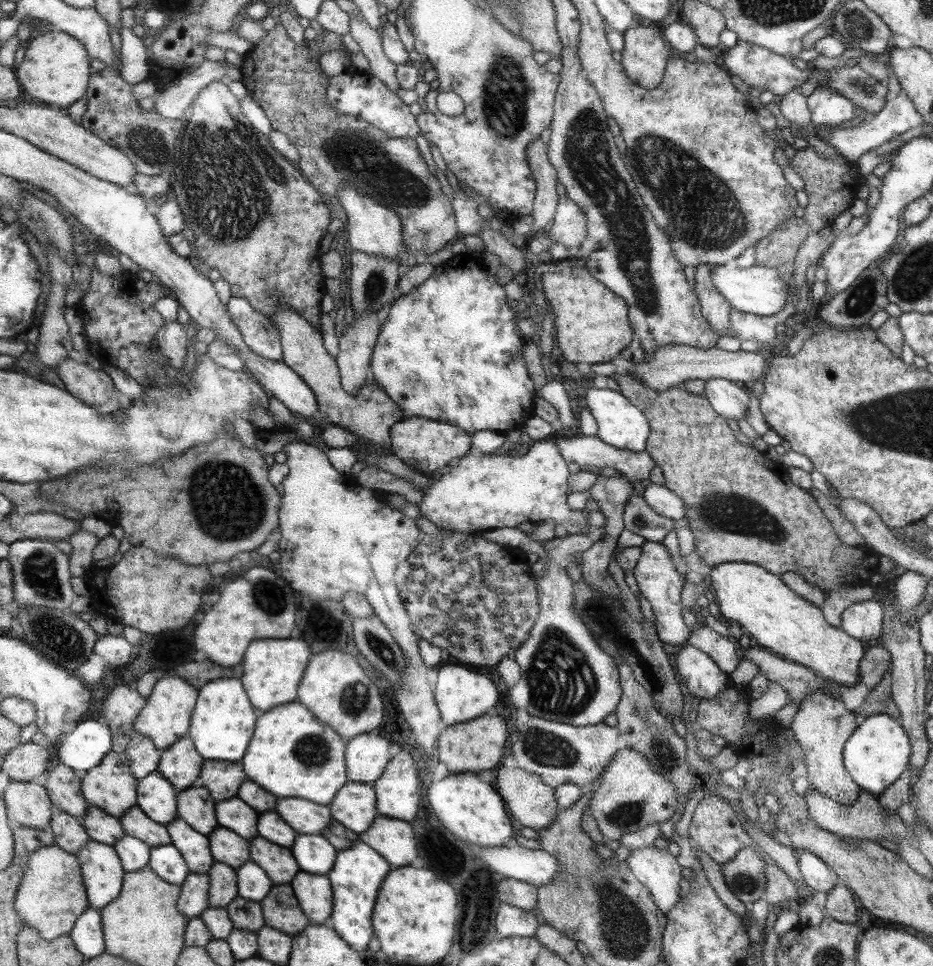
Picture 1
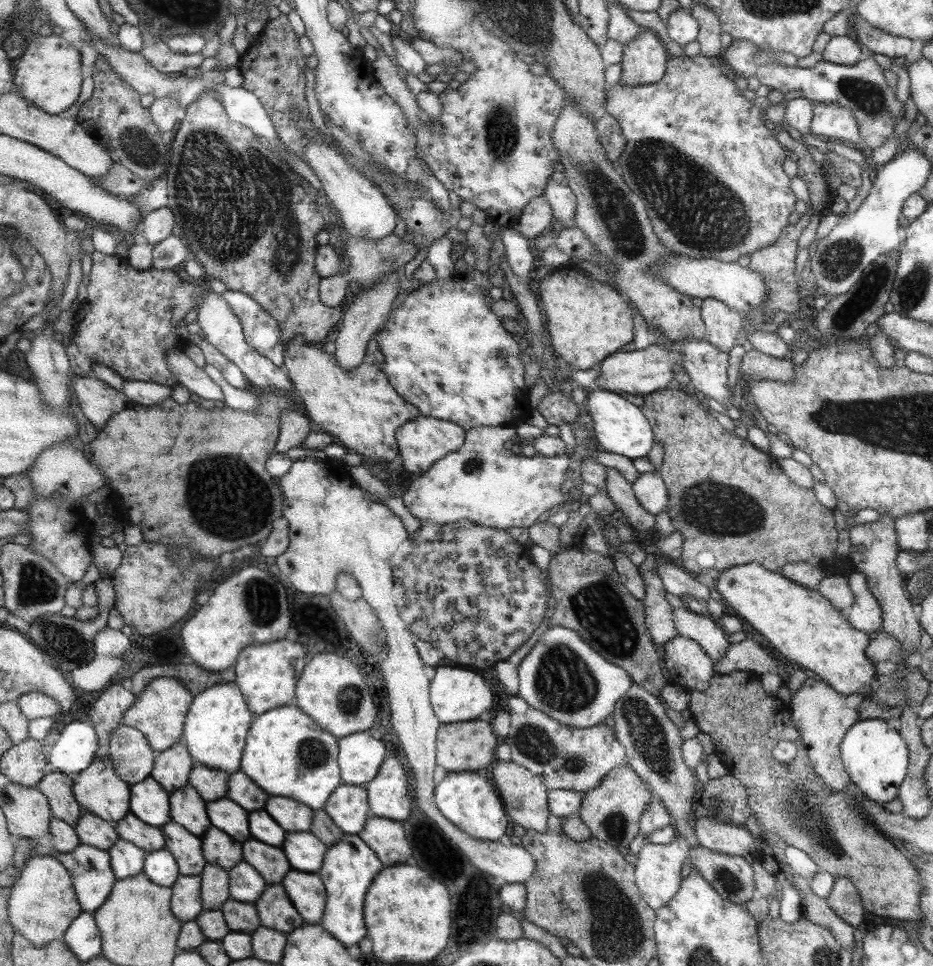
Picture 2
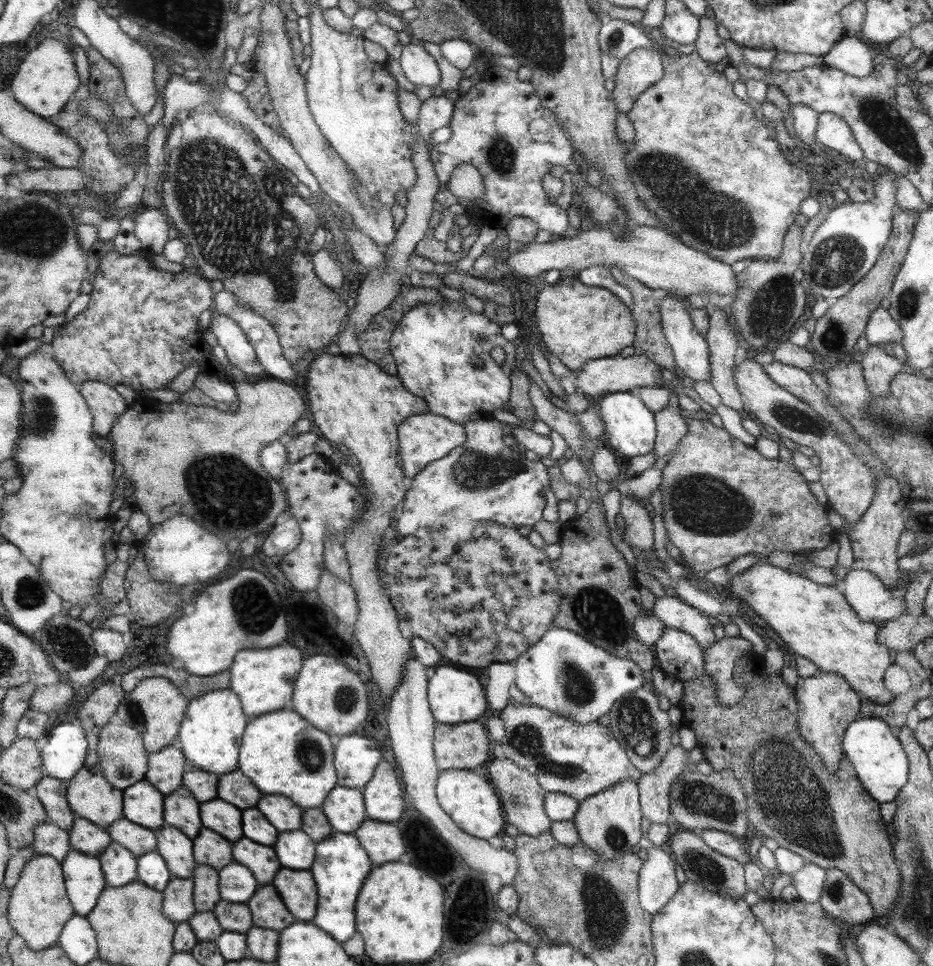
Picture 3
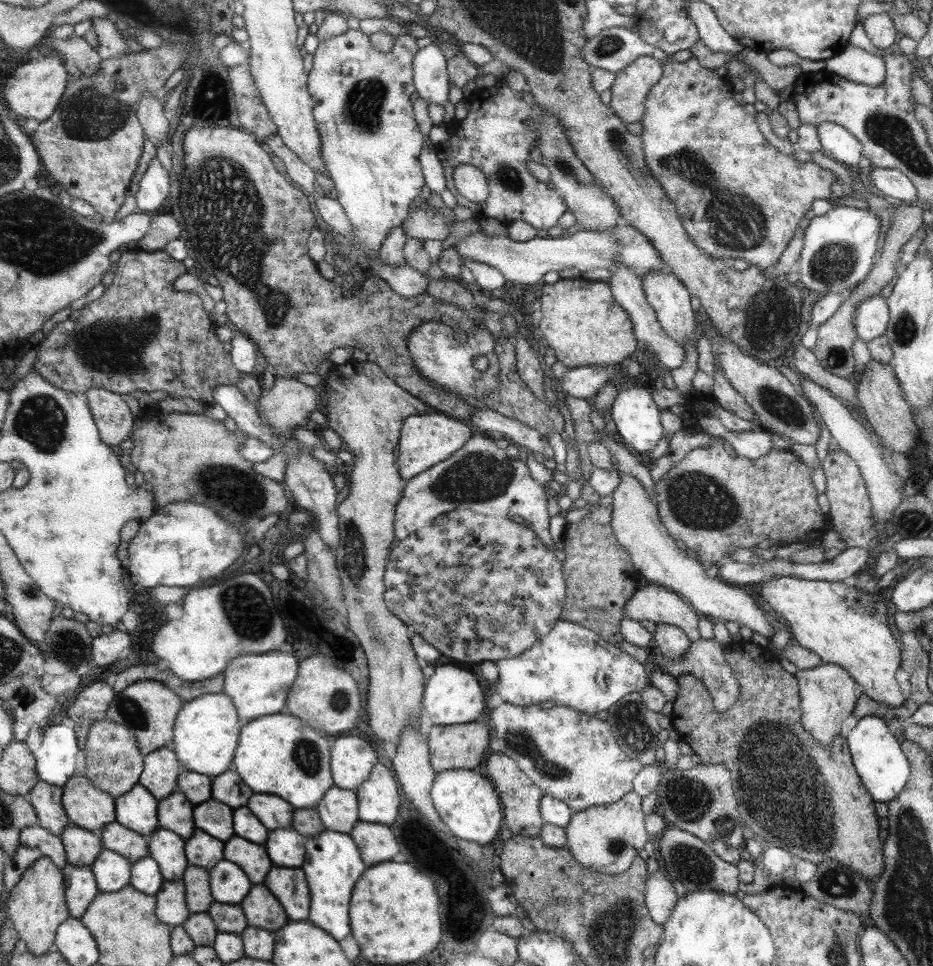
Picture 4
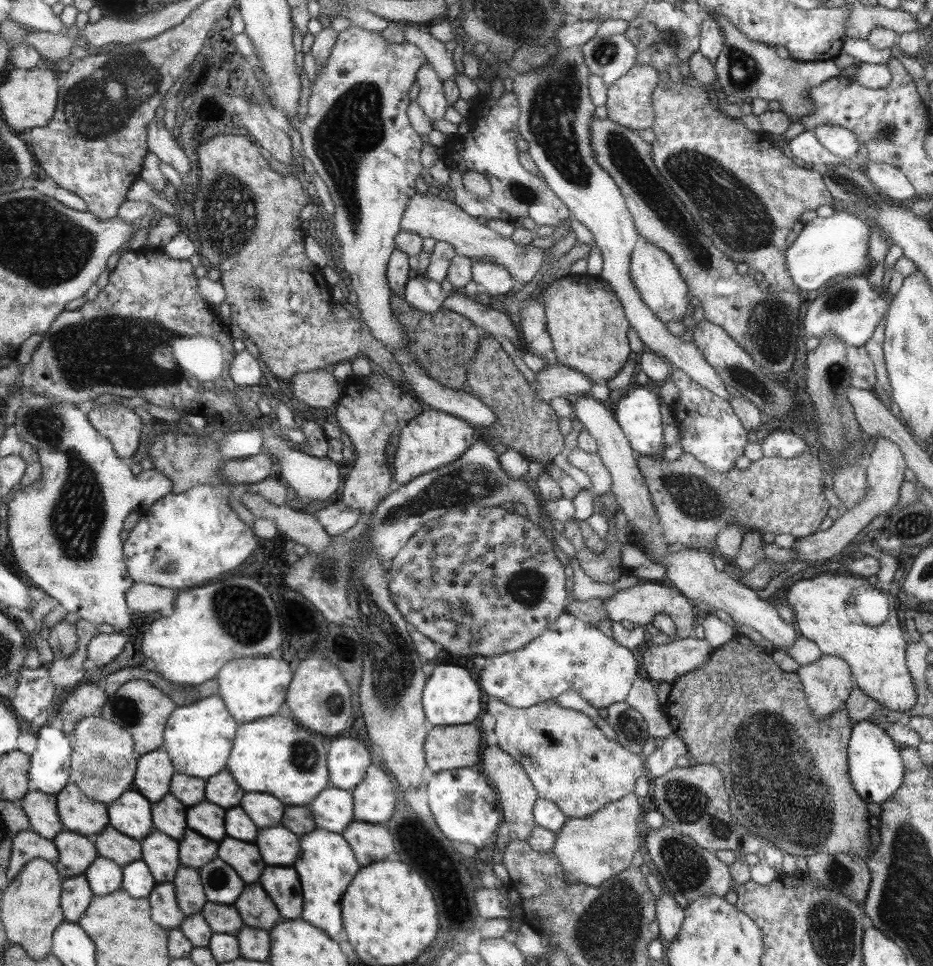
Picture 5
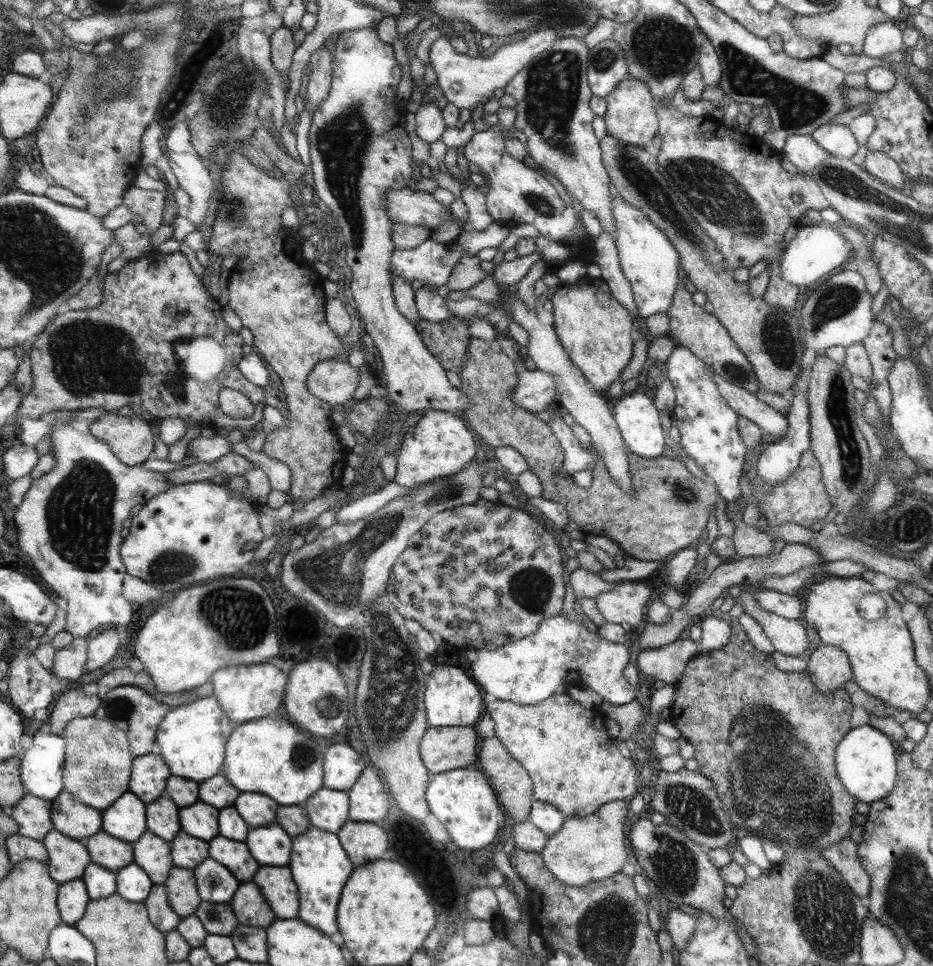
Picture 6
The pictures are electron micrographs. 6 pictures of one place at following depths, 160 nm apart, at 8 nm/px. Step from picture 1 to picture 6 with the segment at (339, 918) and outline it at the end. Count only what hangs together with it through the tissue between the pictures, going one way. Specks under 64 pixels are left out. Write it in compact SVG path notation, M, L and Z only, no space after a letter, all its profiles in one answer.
M309 828L293 840L293 858L289 859L289 868L293 868L293 880L301 888L301 916L305 924L321 928L327 936L337 932L335 910L343 884L347 882L353 866L343 851L335 833L323 832L318 828Z

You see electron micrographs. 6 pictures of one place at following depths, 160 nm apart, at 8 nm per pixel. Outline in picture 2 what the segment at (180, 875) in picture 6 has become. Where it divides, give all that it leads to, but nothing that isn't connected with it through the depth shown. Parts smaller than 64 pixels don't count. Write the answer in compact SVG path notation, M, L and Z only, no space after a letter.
M208 862L201 871L200 897L204 911L220 911L224 902L231 898L228 871Z

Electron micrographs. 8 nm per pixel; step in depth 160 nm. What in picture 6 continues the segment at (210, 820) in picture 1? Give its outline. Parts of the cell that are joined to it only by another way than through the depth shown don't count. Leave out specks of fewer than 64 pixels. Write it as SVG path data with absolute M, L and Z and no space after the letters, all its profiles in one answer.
M164 795L145 806L147 813L147 832L164 842L170 843L180 832L177 824L177 806Z

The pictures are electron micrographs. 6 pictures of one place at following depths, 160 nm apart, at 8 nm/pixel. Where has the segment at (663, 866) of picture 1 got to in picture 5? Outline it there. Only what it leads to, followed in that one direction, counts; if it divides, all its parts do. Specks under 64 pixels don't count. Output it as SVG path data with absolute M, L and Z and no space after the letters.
M662 888L657 898L656 910L659 939L668 943L683 924L683 909L675 903L673 893Z

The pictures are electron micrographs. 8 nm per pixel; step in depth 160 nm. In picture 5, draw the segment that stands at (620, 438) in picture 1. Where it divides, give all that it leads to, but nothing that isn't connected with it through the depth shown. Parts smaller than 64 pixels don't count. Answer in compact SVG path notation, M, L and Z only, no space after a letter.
M629 388L625 391L615 405L611 409L614 413L617 424L624 432L629 444L635 454L643 456L657 456L659 452L665 452L663 446L663 426L665 420L661 420L661 408L665 408L665 401L657 396L657 392L653 392L653 388Z

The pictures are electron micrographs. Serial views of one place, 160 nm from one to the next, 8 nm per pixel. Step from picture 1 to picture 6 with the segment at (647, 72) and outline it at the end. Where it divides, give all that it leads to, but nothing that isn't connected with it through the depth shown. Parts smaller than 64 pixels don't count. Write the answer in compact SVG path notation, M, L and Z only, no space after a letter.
M629 77L620 80L614 89L604 98L606 111L603 117L606 134L621 142L644 147L645 142L651 140L651 136L655 134L655 130L659 126L659 118L655 118L655 100L651 96L651 90L644 82Z

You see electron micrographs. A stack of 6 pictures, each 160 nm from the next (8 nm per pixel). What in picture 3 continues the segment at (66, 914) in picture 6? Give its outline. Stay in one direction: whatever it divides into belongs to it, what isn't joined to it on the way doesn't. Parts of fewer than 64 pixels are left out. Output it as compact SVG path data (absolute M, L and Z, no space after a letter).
M72 850L62 862L68 895L76 915L88 917L108 887L100 857Z

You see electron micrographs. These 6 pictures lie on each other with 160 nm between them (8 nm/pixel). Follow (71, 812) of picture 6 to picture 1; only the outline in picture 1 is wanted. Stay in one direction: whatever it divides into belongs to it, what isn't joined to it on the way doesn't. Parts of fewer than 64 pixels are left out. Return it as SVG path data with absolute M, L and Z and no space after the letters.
M111 751L103 762L93 768L82 780L83 793L91 806L104 809L109 816L121 818L129 808L136 807L136 789L139 782L129 773L126 752Z

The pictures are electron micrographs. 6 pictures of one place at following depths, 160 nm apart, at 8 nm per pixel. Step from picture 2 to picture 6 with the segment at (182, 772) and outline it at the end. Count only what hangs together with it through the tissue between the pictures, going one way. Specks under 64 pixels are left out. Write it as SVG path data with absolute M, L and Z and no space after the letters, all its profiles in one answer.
M156 751L132 760L128 792L134 793L145 805L160 798L172 777L167 762Z

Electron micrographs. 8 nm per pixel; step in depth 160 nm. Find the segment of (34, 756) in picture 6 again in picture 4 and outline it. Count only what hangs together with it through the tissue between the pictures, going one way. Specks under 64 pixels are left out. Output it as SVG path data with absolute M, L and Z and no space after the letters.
M60 723L57 725L49 724L44 732L42 744L34 751L34 755L37 759L37 772L40 780L49 782L53 786L64 788L82 768L80 741L74 726L66 726Z

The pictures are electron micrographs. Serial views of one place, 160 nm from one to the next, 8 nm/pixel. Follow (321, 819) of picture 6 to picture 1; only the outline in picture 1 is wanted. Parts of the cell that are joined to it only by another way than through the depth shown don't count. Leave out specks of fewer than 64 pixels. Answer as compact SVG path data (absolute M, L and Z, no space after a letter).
M349 782L328 805L329 814L349 832L366 832L376 818L376 794L371 784Z

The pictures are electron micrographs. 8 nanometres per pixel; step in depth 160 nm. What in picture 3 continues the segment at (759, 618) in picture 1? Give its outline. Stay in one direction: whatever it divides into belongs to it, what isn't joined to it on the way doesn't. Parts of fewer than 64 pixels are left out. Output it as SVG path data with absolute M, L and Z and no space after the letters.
M764 561L754 563L743 572L731 576L728 582L729 594L736 596L762 618L763 622L783 640L786 648L810 660L821 672L836 672L843 676L860 696L877 705L886 705L894 698L881 682L881 676L891 662L888 648L877 641L879 624L861 620L855 609L845 600L839 586L817 585L807 577L792 574L791 571L785 571Z

